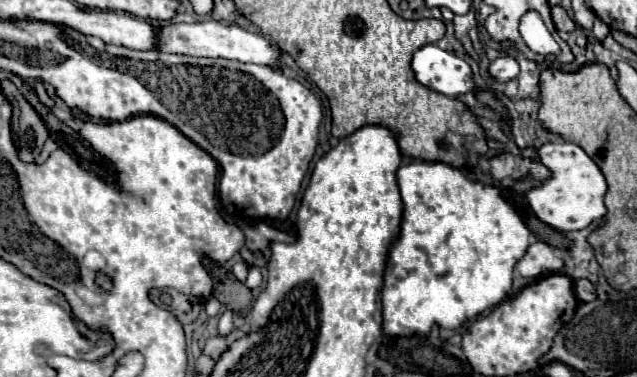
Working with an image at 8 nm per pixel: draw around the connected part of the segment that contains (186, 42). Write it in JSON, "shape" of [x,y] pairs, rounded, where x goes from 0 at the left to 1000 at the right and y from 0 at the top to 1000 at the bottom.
{"shape":[[[319,56],[319,61],[275,61],[253,72],[253,135],[259,141],[284,141],[300,151],[338,151],[338,156],[369,156],[375,167],[400,167],[419,172],[425,183],[438,183],[441,172],[441,130],[422,109],[410,88],[394,88],[372,66],[350,66],[347,56]]]}

